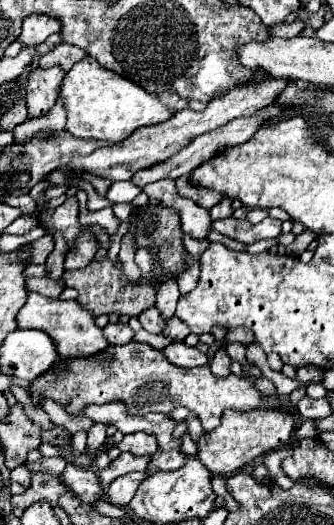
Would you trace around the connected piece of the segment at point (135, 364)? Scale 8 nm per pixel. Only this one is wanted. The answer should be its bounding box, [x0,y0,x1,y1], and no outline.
[30,342,276,430]

